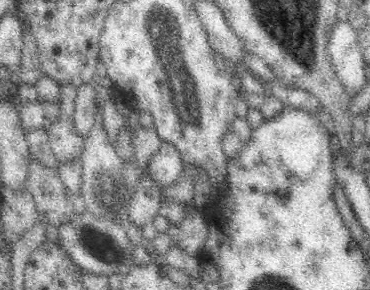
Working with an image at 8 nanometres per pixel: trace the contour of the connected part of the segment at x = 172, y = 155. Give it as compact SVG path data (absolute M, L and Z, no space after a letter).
M162 142L159 150L151 156L151 160L144 167L144 174L163 190L175 184L184 170L184 165L177 147L173 143Z

